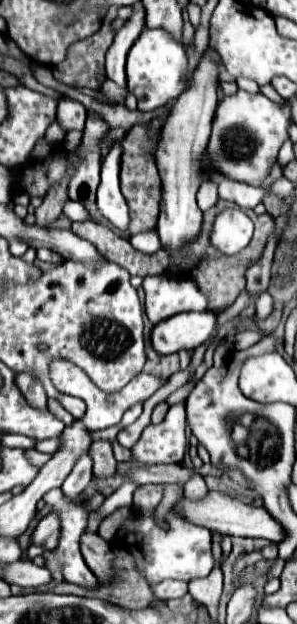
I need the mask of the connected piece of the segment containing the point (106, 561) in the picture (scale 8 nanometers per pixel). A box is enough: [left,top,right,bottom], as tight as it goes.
[81,533,115,583]

